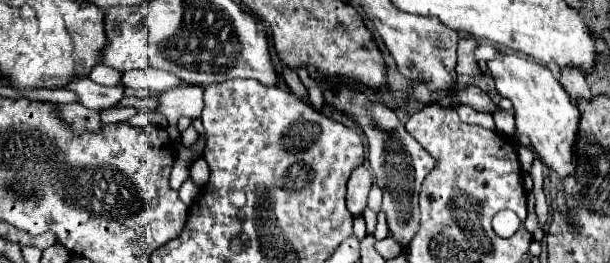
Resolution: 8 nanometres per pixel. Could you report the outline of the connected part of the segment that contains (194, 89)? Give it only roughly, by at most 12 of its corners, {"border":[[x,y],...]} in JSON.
{"border":[[179,85],[159,95],[171,127],[179,117],[197,119],[203,87]]}

